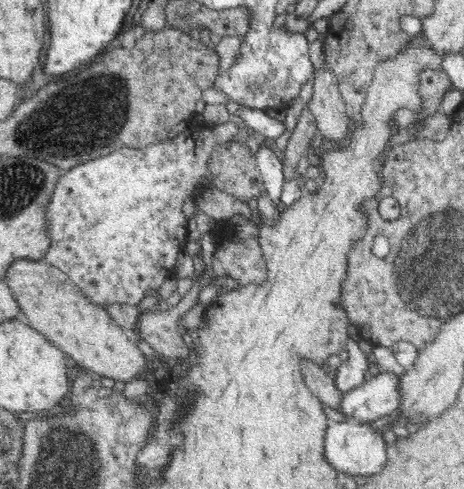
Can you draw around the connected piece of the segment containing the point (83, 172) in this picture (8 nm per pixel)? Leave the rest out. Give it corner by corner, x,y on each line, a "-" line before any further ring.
230,120
216,127
198,128
198,130
185,129
171,140
166,138
158,143
148,145
143,149
133,149
132,147
122,146
106,156
84,162
84,164
78,164
78,166
74,166
72,170
62,172
60,178
58,178
58,184
56,184
56,188
54,188
53,198
48,202
48,206
46,206
46,227
48,227
49,242
48,252
46,252
43,260
66,273
66,275
72,279
72,282
82,290
84,295
97,305
102,305
103,307
114,303
138,305
146,295
153,289
160,288
162,281
166,280
171,273
174,273
173,268
177,262
177,253
180,248
178,244
184,246
184,244
187,243
187,219
182,211
182,206
184,206
186,200
196,202
196,200
208,190
204,183
204,178
206,178
206,176
211,177
210,169
208,169
210,154
212,154
212,150
214,150
218,144
230,142
232,138
235,138
238,130
238,125

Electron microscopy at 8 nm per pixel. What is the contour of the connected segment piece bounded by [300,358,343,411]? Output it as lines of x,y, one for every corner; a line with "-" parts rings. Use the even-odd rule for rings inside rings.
300,360
302,375
306,386
322,403
332,410
340,411
343,402
343,393
334,385
330,376
326,375
324,367
310,362
309,360

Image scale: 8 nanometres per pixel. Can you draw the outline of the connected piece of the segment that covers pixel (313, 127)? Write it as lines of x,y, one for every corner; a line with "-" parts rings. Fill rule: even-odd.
302,111
297,119
295,129
290,136
285,153
282,154
283,175
285,181
295,179
296,166
306,150
319,141
317,122
310,112

